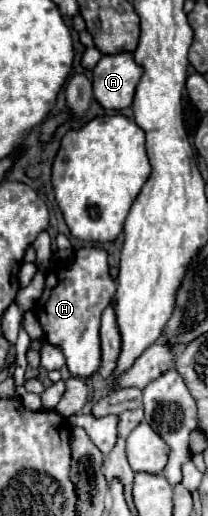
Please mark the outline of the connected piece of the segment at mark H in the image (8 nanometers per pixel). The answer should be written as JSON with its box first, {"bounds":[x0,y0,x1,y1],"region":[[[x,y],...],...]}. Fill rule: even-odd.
{"bounds":[33,247,117,379],"region":[[[81,247],[71,261],[63,267],[53,267],[45,275],[43,295],[33,311],[39,315],[45,339],[63,351],[67,367],[75,377],[85,379],[99,369],[99,321],[103,309],[113,301],[115,287],[117,283],[109,273],[109,255],[101,247]]]}

